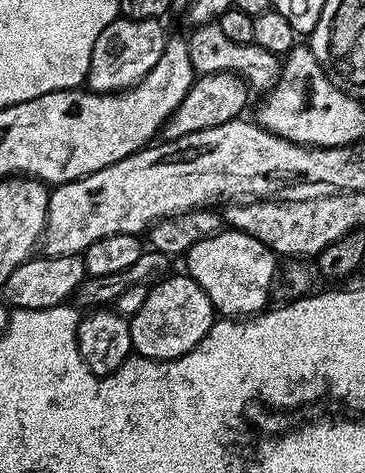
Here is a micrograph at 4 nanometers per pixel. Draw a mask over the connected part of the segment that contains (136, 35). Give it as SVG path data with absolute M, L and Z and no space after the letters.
M113 19L111 25L99 33L95 49L91 49L88 90L96 91L99 95L111 95L115 91L126 91L143 81L143 77L155 69L159 57L163 57L165 52L167 32L163 24L161 19Z

